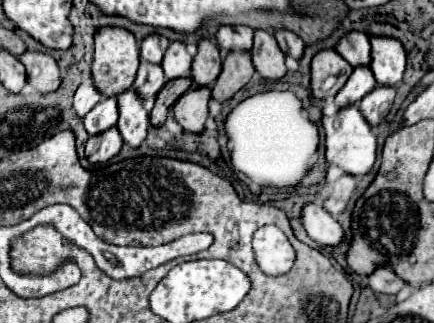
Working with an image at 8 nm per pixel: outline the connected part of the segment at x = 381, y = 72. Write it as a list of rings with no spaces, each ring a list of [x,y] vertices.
[[[370,37],[372,43],[372,73],[378,85],[394,87],[402,81],[406,69],[406,51],[400,41],[390,37]]]

